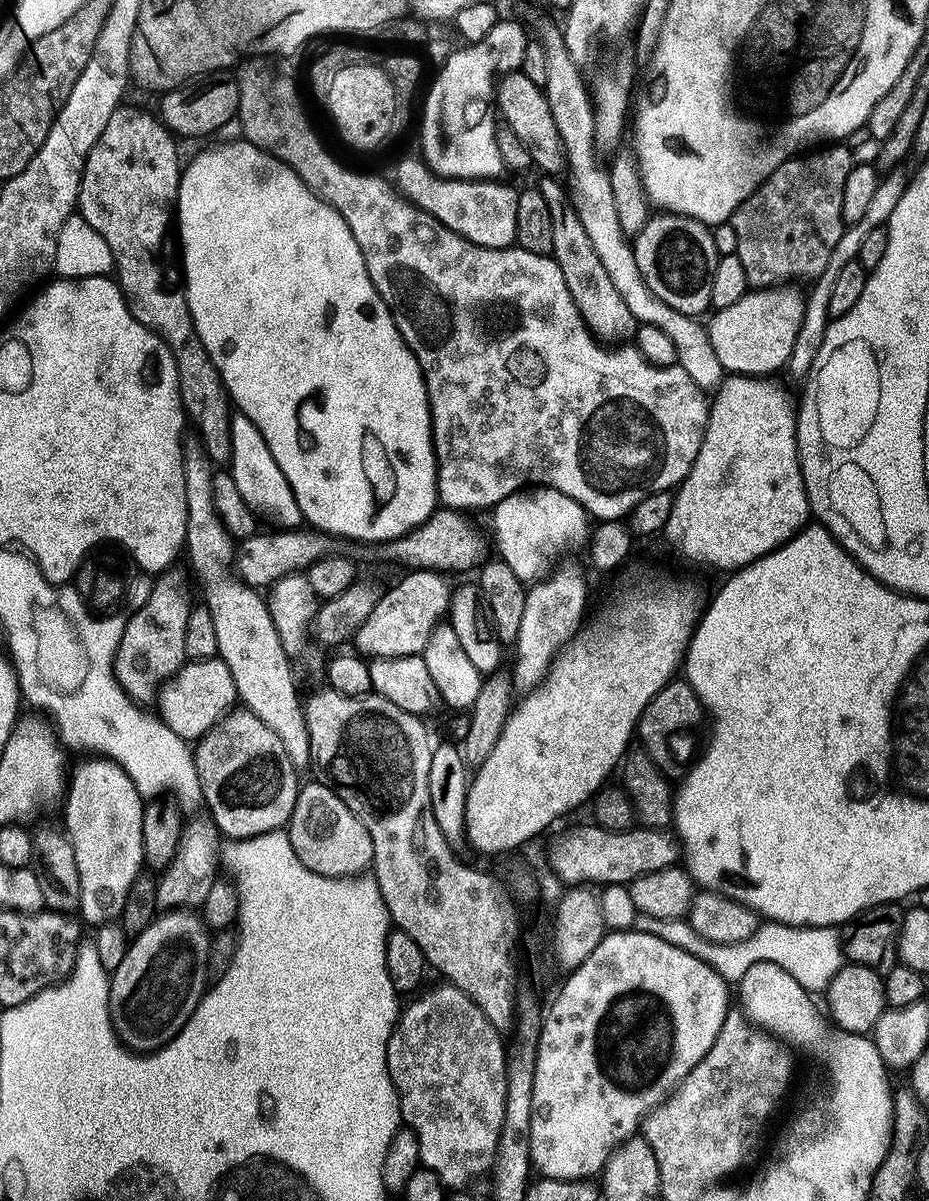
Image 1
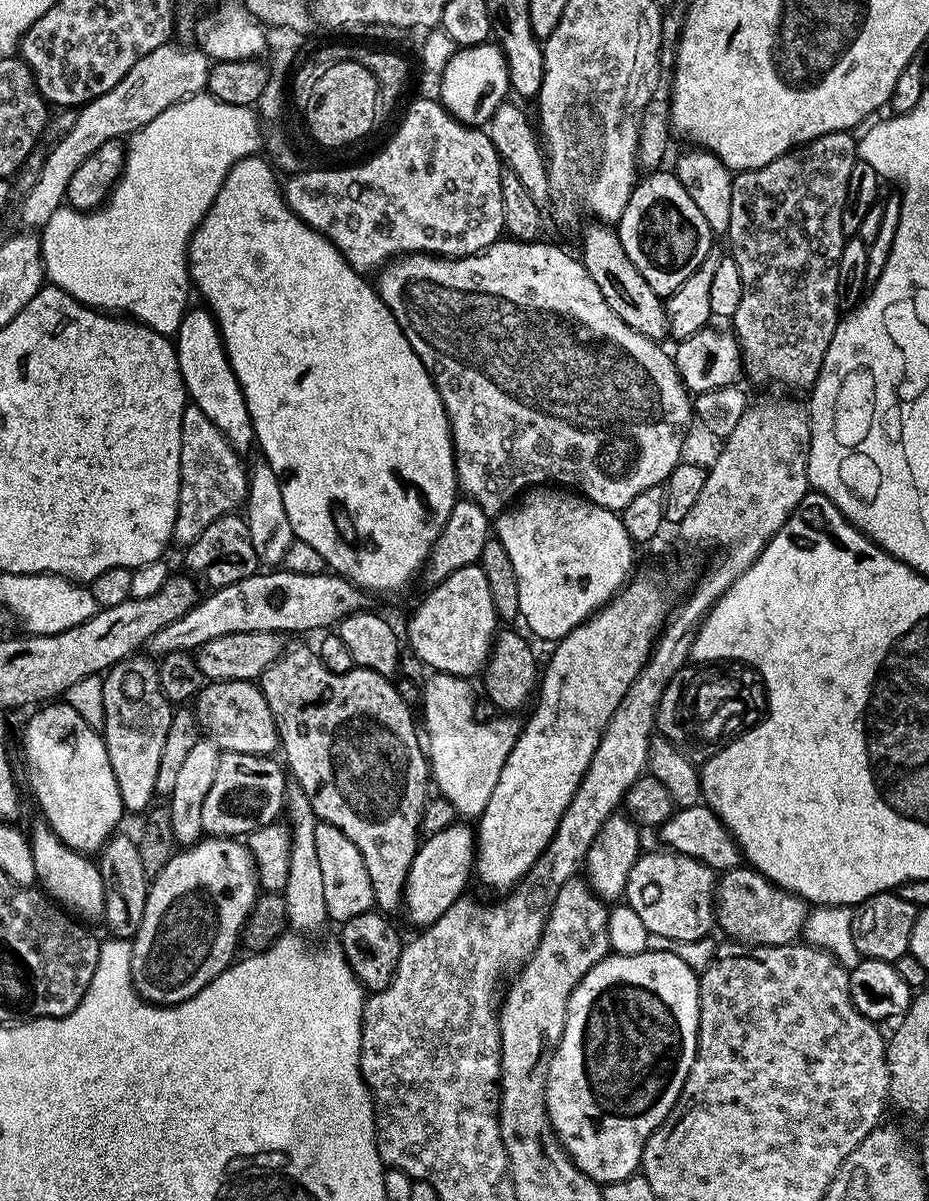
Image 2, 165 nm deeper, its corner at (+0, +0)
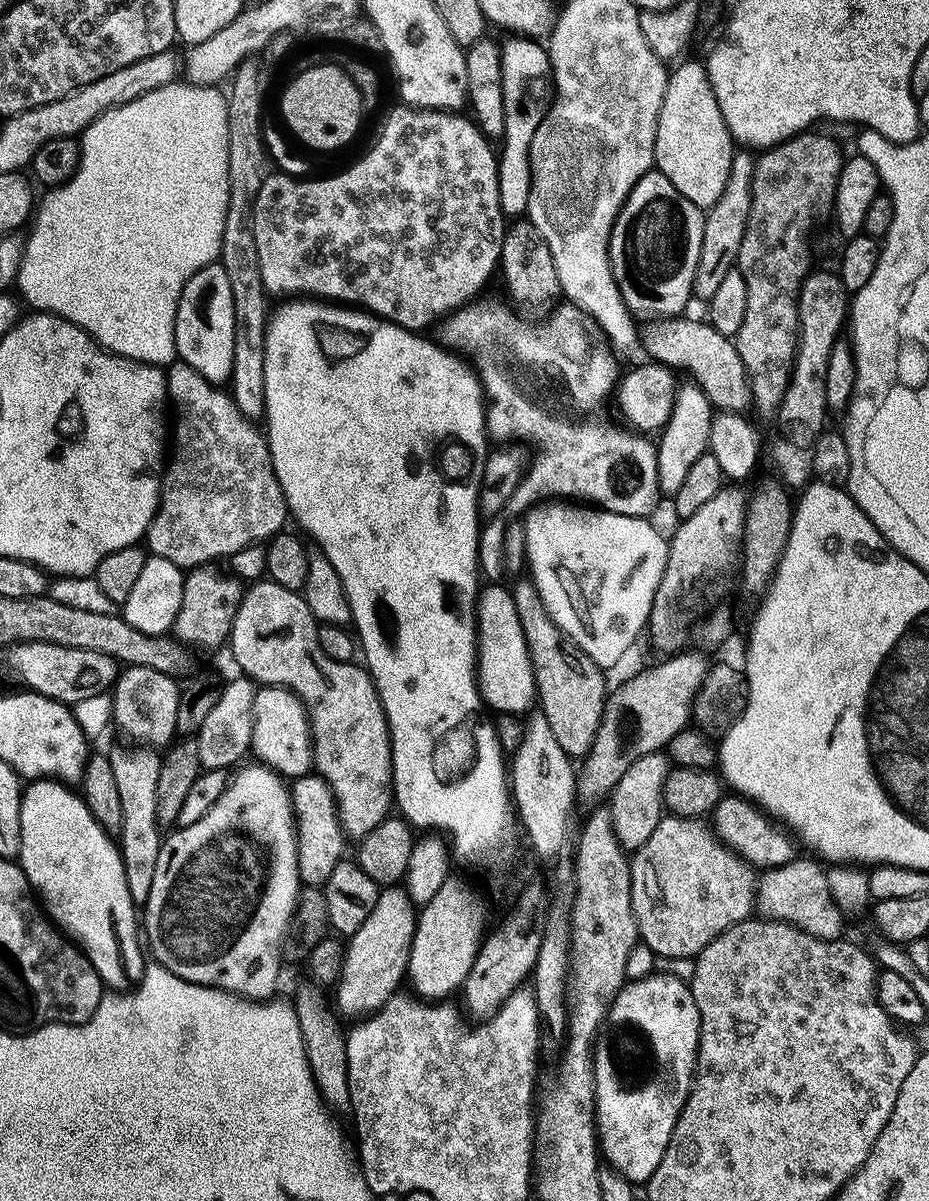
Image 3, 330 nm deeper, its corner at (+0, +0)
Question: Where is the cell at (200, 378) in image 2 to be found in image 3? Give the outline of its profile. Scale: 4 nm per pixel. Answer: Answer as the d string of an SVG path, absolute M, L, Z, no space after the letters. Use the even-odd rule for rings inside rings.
M218 262L207 264L190 278L190 282L186 282L176 311L174 338L177 357L183 363L194 366L194 370L198 370L202 378L221 386L231 381L234 366L234 298L230 294L230 278L226 278L226 270Z

